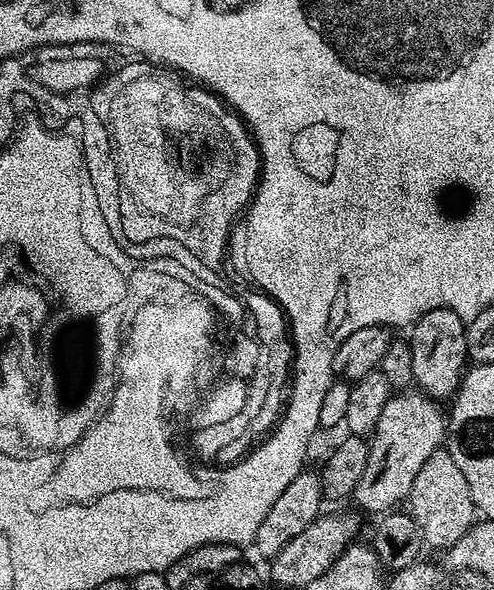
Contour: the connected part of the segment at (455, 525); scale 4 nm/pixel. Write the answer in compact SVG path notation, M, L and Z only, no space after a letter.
M447 449L435 450L430 456L430 460L426 460L426 464L422 464L422 469L418 472L418 476L414 476L414 484L408 493L406 510L411 514L414 524L418 524L418 532L425 547L449 548L456 541L461 540L462 536L466 535L473 523L477 521L478 511L470 496L470 484L466 484L466 476L462 476L462 468L458 468L458 464L454 464L454 456L450 456Z

